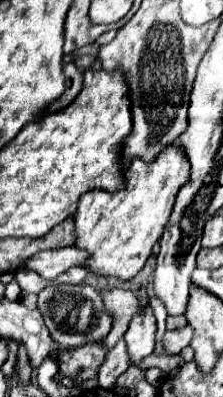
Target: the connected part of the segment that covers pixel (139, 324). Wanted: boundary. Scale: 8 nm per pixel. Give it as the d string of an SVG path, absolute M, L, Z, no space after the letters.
M147 303L141 307L141 313L133 317L125 333L125 341L127 341L127 349L129 349L129 357L133 365L137 365L143 357L153 353L155 331L157 331L157 323L153 317L153 309Z

